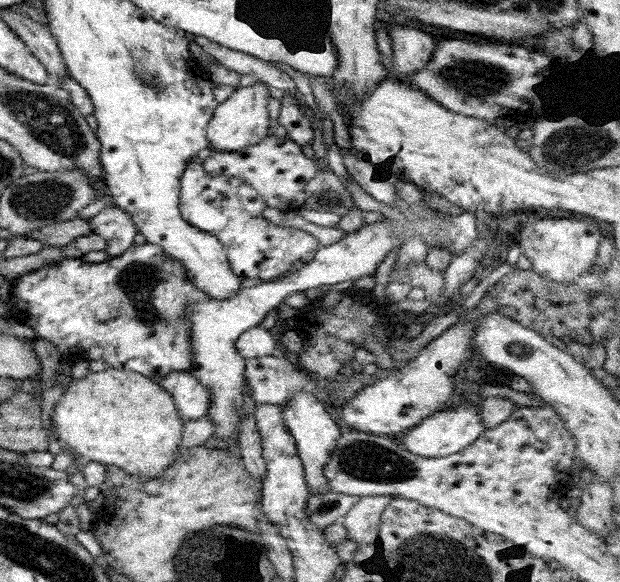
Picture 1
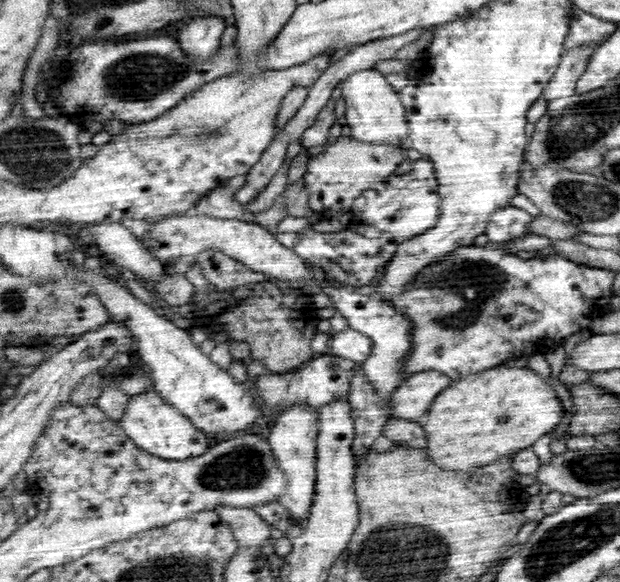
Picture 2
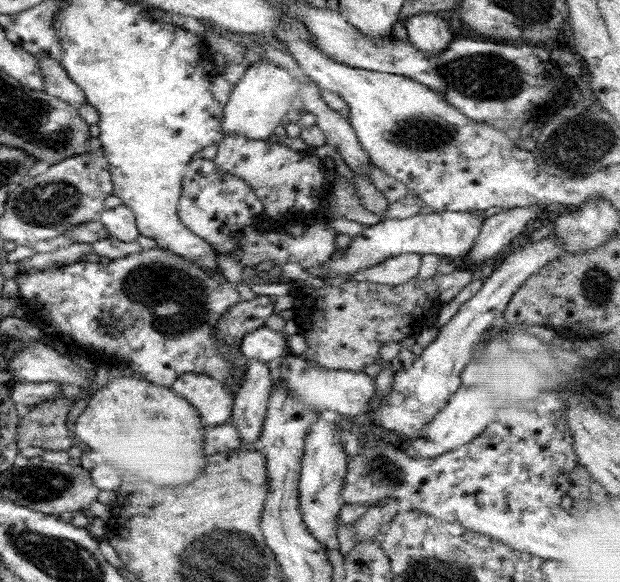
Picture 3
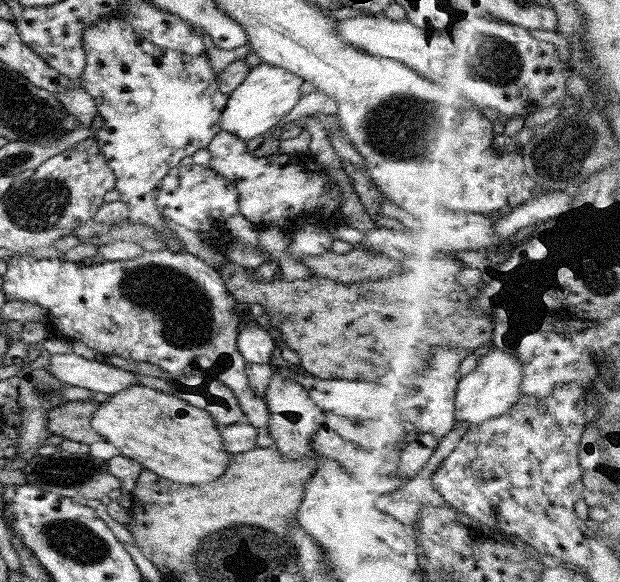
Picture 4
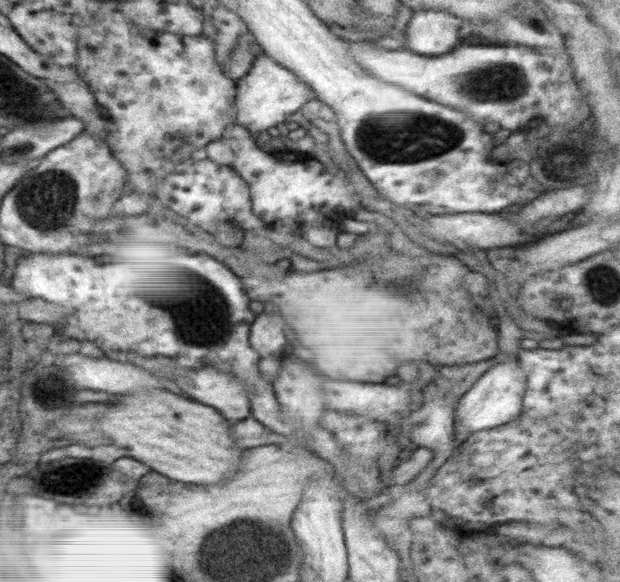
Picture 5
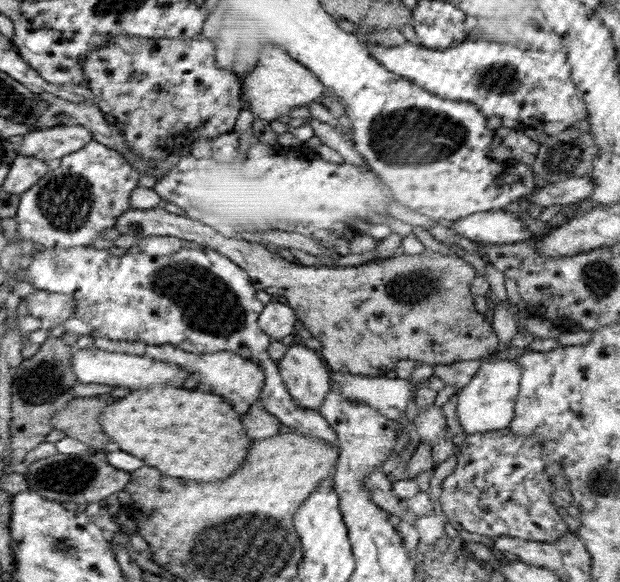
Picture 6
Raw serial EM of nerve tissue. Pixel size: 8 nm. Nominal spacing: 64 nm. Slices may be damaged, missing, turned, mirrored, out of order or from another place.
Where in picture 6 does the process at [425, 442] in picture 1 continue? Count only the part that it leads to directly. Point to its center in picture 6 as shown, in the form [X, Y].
[489, 402]

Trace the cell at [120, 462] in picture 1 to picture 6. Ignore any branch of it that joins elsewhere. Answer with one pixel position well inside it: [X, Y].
[192, 435]

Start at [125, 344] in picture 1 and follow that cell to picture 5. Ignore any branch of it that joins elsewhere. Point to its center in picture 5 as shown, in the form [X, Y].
[194, 311]

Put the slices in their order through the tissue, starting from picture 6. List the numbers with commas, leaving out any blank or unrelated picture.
6, 5, 4, 3, 2, 1

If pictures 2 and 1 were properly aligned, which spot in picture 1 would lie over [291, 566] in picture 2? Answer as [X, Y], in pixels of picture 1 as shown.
[328, 553]

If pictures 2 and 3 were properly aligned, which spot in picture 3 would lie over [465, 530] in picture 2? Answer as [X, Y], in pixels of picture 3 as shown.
[159, 542]

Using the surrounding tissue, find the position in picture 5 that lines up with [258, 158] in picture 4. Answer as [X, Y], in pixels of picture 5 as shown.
[268, 155]

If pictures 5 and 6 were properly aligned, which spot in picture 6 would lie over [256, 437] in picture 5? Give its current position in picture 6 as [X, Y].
[260, 427]

